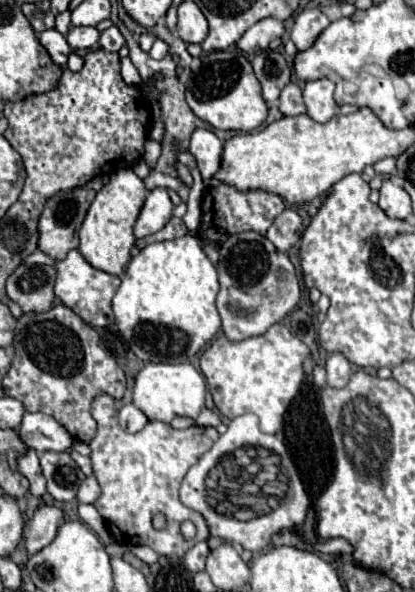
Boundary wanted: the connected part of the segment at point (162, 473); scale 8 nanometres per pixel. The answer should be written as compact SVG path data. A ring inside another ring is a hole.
M99 394L91 402L91 414L97 420L97 436L91 446L93 476L101 486L101 496L95 502L95 508L103 516L109 532L119 544L147 544L161 556L185 556L185 552L209 538L209 528L201 514L189 510L179 500L179 486L183 476L197 460L213 446L219 438L215 428L191 426L187 430L173 430L163 422L149 422L141 432L127 434L117 422L117 410L111 408L109 394ZM163 512L167 516L167 528L155 530L151 526L153 514ZM191 520L197 528L193 540L183 540L179 534L179 524Z

